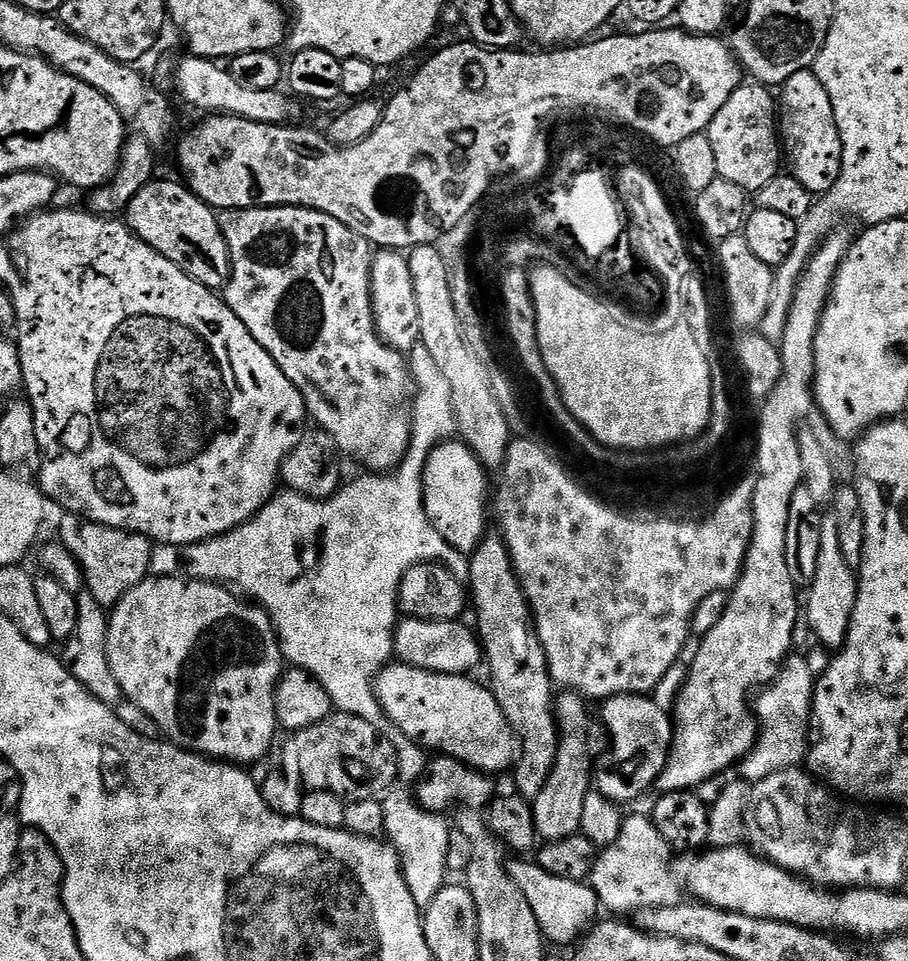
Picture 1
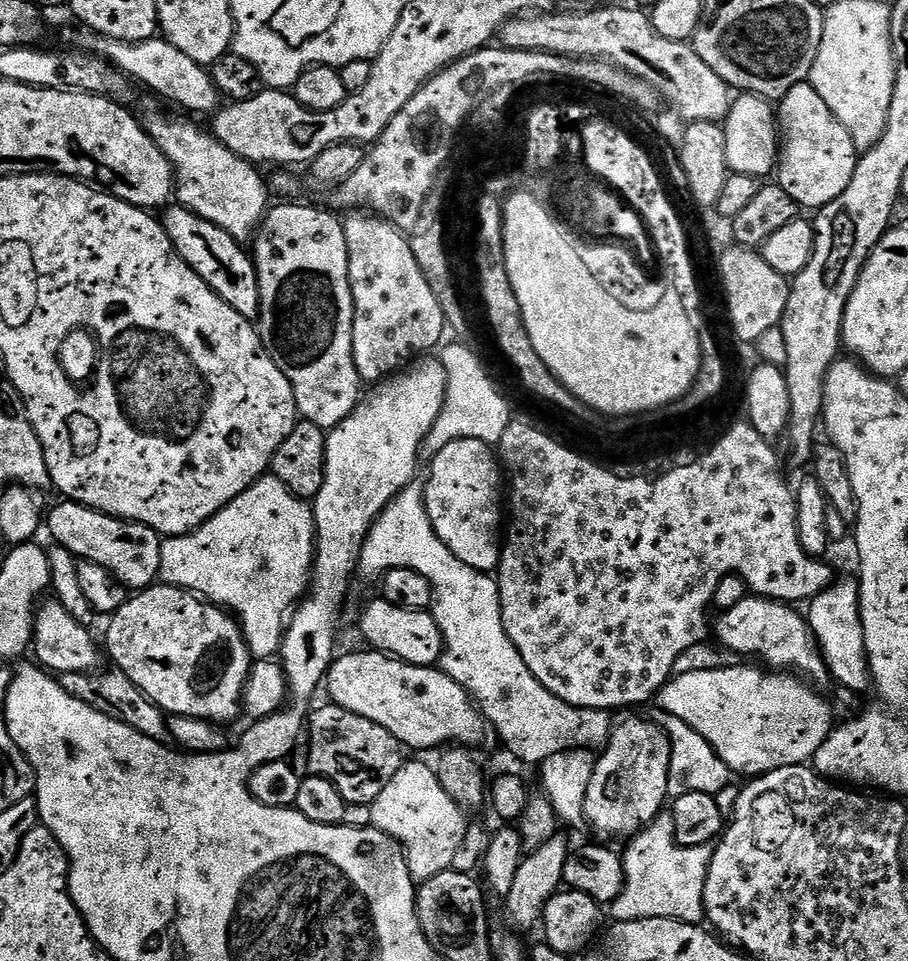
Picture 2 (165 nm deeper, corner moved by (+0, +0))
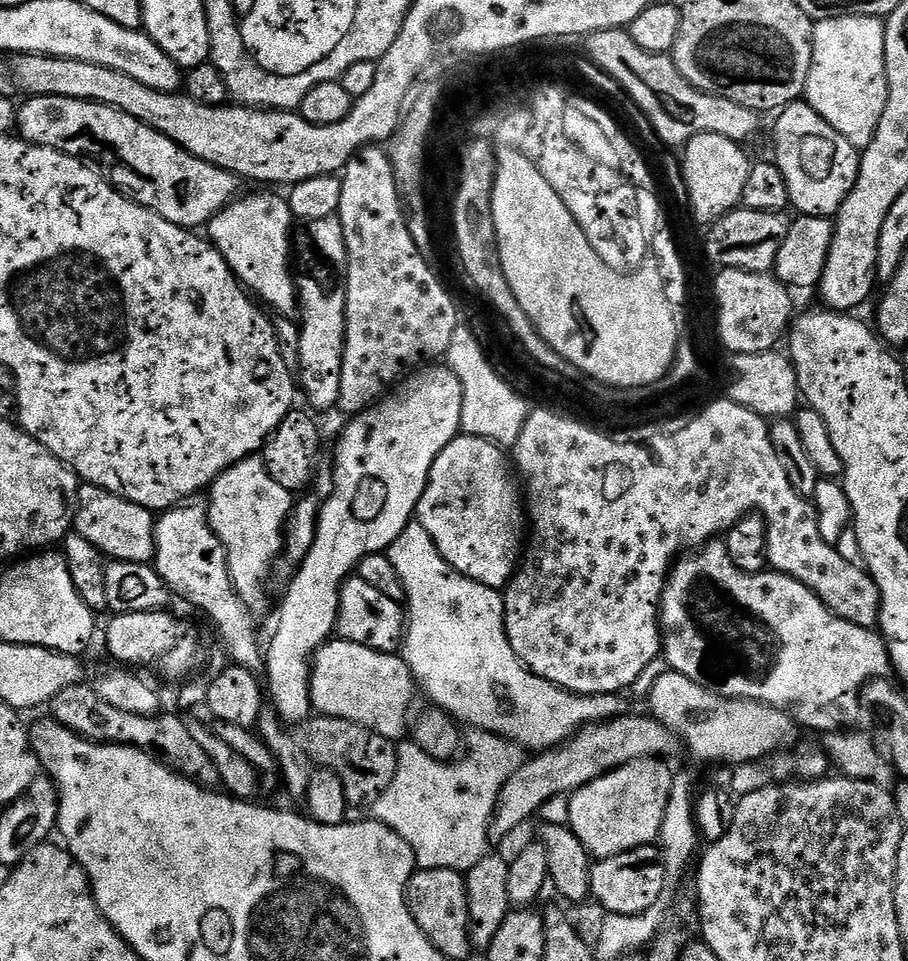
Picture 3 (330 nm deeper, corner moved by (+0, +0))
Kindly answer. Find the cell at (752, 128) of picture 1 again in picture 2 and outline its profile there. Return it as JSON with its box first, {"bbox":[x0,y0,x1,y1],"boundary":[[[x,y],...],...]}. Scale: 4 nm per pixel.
{"bbox":[722,94,780,178],"boundary":[[[740,94],[733,99],[730,110],[722,121],[726,162],[729,173],[746,174],[768,178],[777,171],[780,136],[778,135],[778,112],[763,96]]]}

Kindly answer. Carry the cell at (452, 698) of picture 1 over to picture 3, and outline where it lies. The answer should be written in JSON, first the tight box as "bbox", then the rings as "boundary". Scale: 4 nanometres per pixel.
{"bbox":[308,638,412,742],"boundary":[[[333,638],[314,653],[308,699],[319,715],[349,720],[396,742],[408,724],[408,711],[412,708],[412,672],[400,654],[370,650],[358,646],[358,642]]]}

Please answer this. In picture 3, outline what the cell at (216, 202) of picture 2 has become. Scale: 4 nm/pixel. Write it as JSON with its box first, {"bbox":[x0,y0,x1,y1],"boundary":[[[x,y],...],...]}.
{"bbox":[206,190,298,317],"boundary":[[[272,190],[256,191],[260,192],[254,193],[253,196],[241,195],[218,214],[214,214],[212,220],[209,220],[206,225],[206,236],[220,251],[237,280],[261,305],[267,306],[273,313],[291,317],[298,308],[298,284],[294,276],[292,280],[292,264],[288,261],[288,255],[292,252],[294,217],[283,195],[275,196],[272,193],[275,191]]]}

